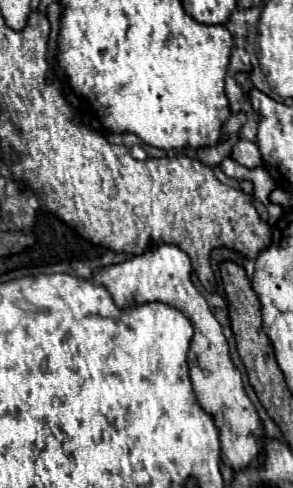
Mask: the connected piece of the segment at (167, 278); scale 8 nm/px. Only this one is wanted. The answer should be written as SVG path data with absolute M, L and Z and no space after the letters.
M160 244L156 248L150 248L142 256L134 256L122 264L98 270L96 280L108 288L108 292L120 308L144 302L164 302L180 310L192 322L194 338L190 342L188 352L192 386L200 406L214 418L220 430L222 462L236 472L236 468L248 468L248 464L252 464L258 458L258 454L264 448L264 444L260 444L260 436L266 436L266 430L254 404L244 392L242 374L230 358L222 326L210 312L210 306L204 300L204 296L192 284L190 272L190 258L180 248L172 244Z

